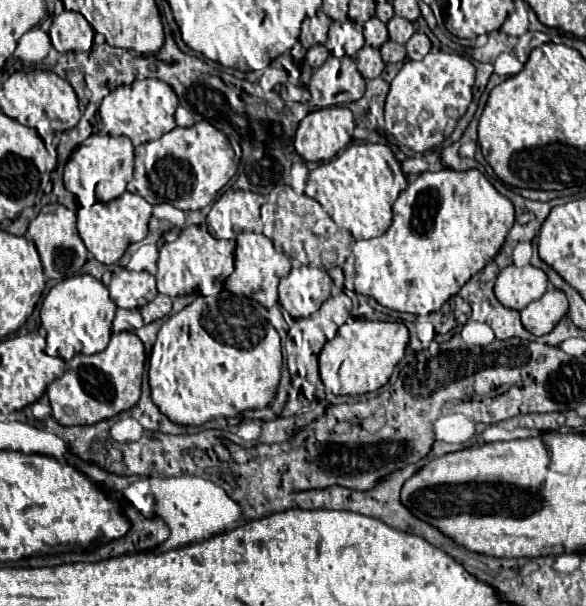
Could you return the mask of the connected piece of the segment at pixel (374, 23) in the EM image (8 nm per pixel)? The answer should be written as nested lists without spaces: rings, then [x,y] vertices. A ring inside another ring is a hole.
[[[369,18],[367,24],[363,26],[363,34],[365,34],[365,44],[373,46],[373,48],[379,48],[389,36],[387,36],[387,26],[377,18]]]

